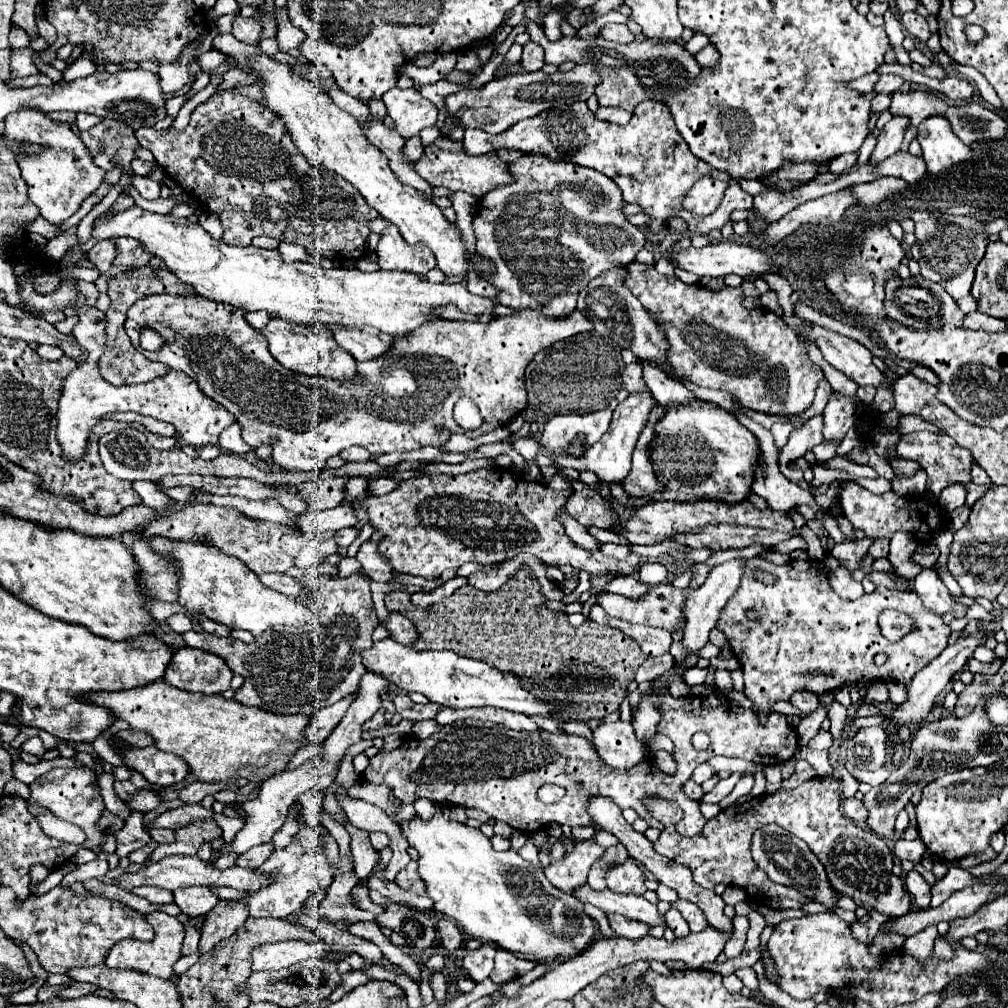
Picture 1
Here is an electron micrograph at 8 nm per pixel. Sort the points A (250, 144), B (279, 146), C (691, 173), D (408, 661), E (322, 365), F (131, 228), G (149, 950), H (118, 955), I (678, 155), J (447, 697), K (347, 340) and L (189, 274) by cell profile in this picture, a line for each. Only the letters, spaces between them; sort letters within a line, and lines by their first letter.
A B
C I
D J
E
F L
G H
K

